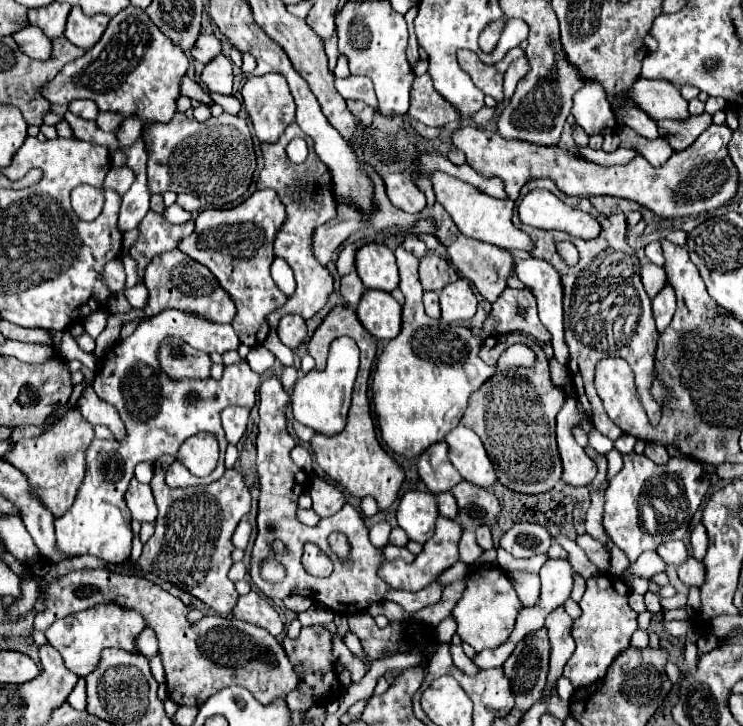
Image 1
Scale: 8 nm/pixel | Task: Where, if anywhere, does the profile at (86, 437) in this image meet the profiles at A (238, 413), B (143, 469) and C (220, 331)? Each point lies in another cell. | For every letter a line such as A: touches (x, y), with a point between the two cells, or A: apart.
A: apart
B: apart
C: touches (81, 482)

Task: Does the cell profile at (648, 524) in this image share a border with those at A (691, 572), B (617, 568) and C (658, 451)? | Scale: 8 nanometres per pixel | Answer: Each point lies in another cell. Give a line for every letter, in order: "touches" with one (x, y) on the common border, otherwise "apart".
A: apart
B: touches (621, 549)
C: touches (655, 462)

